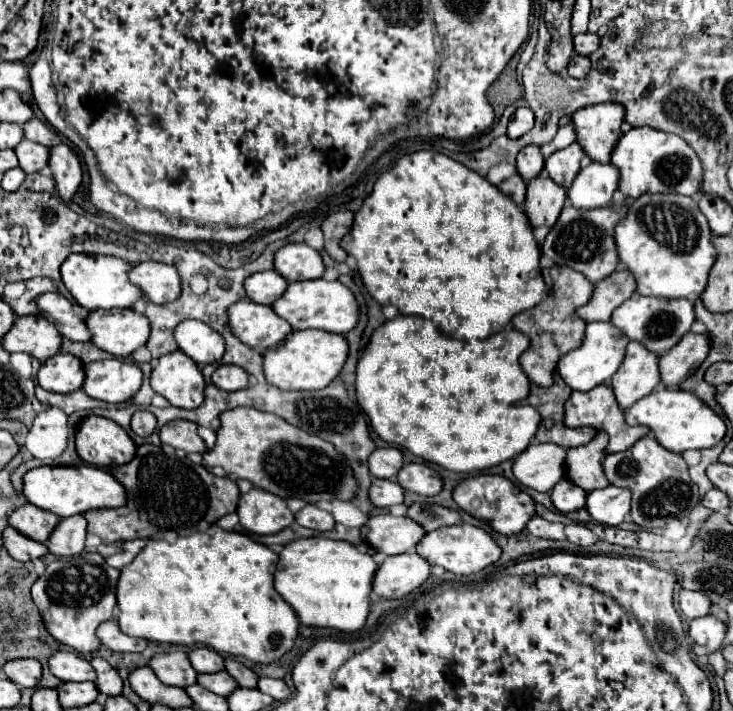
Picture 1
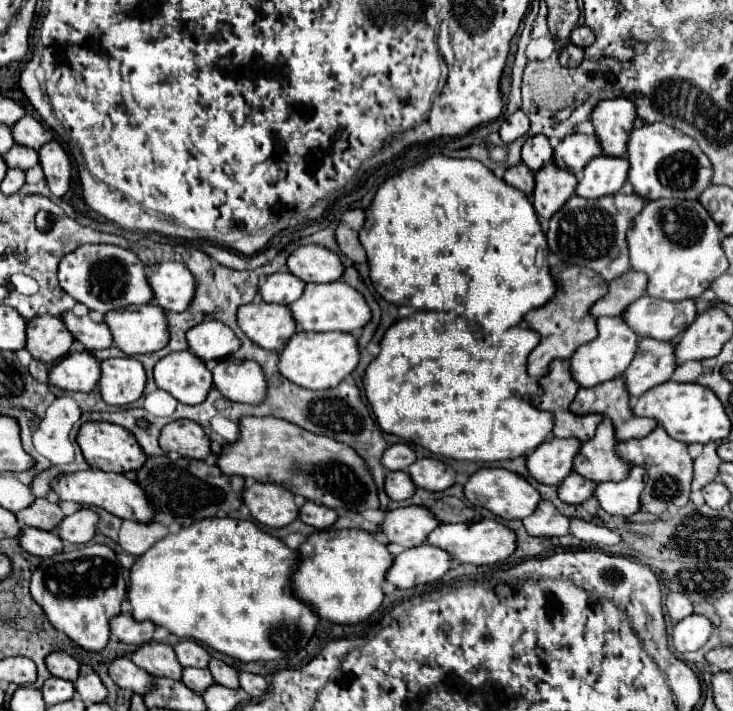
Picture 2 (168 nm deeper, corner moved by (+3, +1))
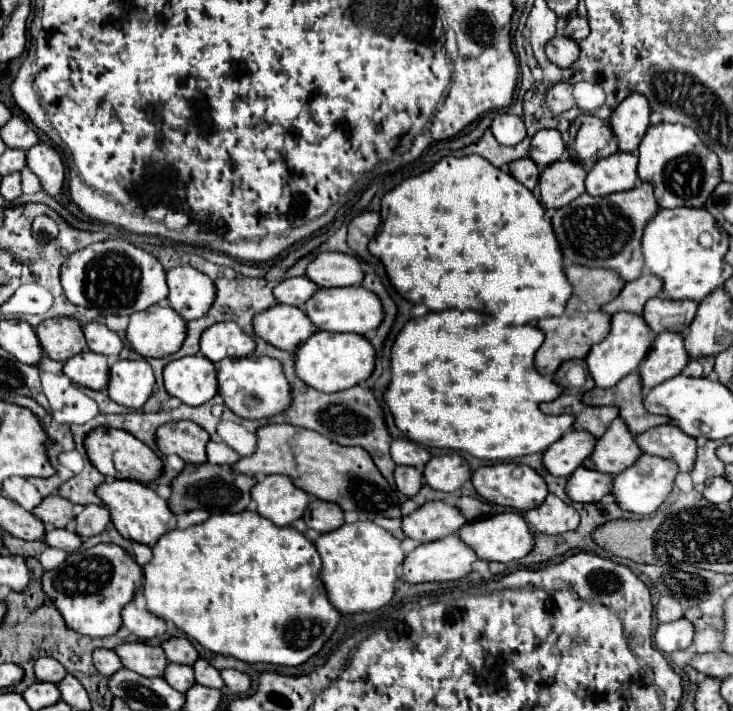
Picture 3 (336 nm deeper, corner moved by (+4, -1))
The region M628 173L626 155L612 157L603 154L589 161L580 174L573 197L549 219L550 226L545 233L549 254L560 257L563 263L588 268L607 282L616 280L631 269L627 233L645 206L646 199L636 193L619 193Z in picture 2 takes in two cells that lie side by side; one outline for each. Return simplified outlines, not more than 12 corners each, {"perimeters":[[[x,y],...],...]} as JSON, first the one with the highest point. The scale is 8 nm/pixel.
{"perimeters":[[[599,155],[581,172],[575,194],[619,194],[627,181],[626,155]],[[573,194],[549,219],[549,254],[607,282],[631,269],[646,199]]]}

